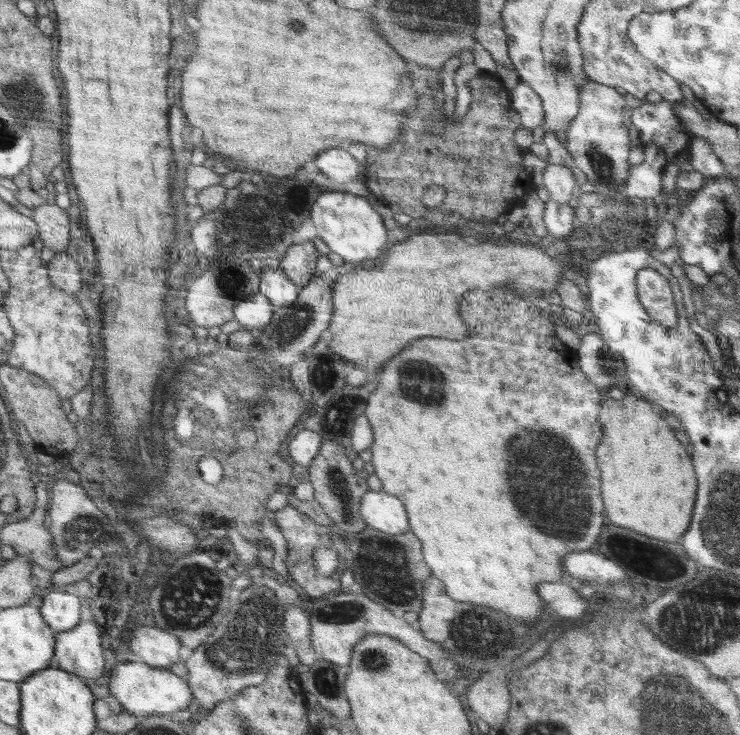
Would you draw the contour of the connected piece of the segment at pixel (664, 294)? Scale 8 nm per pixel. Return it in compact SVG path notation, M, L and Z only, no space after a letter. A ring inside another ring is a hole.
M642 269L637 274L637 297L646 312L664 326L674 328L679 321L669 282L654 269Z

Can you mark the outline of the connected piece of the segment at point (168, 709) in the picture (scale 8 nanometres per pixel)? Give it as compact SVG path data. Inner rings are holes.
M142 661L138 664L126 662L112 670L108 683L109 694L114 696L124 711L144 718L149 715L174 715L178 710L186 710L193 702L193 694L184 678L170 672L168 667L152 667Z

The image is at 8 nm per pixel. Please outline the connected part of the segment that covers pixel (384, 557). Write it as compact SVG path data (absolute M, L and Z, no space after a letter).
M367 527L356 534L356 544L353 575L360 592L398 618L402 618L405 612L419 613L423 605L423 586L431 570L424 560L418 538L411 531L392 536Z

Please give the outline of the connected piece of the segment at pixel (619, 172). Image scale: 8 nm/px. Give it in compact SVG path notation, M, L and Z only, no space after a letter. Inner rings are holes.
M588 81L581 90L580 106L576 116L570 121L566 133L566 149L574 159L576 167L580 168L587 176L587 180L592 185L599 186L601 191L611 191L612 189L624 185L629 177L629 170L632 168L628 157L635 142L635 134L632 129L626 127L624 123L624 107L627 102L624 95L618 93L614 87Z

